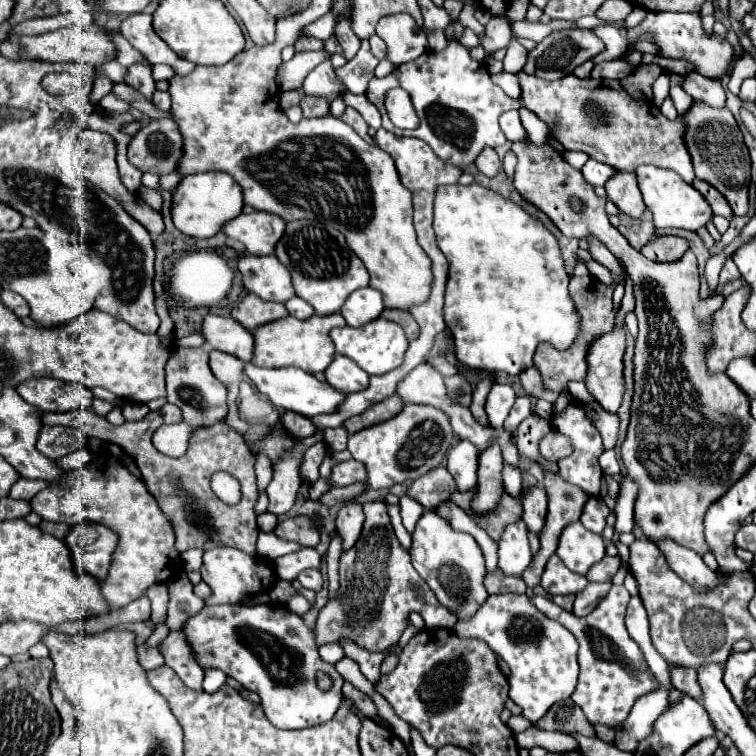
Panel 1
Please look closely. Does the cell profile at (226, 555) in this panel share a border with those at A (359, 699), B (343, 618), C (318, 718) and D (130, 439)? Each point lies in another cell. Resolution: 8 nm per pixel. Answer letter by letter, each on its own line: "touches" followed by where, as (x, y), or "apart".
A: apart
B: apart
C: touches (223, 603)
D: touches (232, 547)

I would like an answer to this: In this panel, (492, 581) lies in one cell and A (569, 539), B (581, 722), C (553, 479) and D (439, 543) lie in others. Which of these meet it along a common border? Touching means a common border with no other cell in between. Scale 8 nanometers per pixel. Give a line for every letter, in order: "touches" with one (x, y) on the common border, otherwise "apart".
A: apart
B: apart
C: touches (524, 581)
D: touches (485, 585)

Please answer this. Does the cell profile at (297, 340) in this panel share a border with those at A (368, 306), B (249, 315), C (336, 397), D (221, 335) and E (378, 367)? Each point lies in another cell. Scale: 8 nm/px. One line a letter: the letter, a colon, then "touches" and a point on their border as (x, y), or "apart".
A: touches (343, 317)
B: touches (269, 322)
C: touches (283, 366)
D: touches (253, 346)
E: touches (331, 339)

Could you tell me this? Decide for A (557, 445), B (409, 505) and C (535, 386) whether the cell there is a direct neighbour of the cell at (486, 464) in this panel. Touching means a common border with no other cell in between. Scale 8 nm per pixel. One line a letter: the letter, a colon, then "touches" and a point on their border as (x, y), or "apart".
A: apart
B: apart
C: apart

